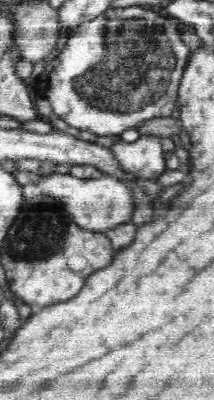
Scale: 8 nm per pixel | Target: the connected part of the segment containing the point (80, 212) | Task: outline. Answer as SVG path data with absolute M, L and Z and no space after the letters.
M68 174L48 176L40 182L44 194L54 199L60 198L74 223L84 230L106 233L116 226L130 223L134 214L134 196L126 184L115 177L105 175L102 178L80 179Z

